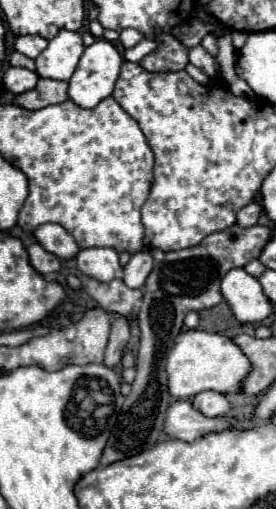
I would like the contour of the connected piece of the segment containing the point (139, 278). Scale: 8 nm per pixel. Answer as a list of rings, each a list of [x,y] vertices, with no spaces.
[[[140,251],[132,255],[128,265],[124,267],[124,283],[130,289],[142,289],[150,271],[152,271],[152,255],[148,251]]]

